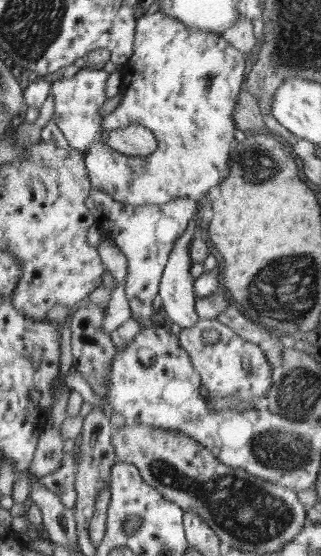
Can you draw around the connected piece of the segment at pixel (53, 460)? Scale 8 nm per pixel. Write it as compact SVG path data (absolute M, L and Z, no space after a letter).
M56 428L44 429L39 435L34 458L29 471L36 477L48 475L60 467L63 454L64 439Z

